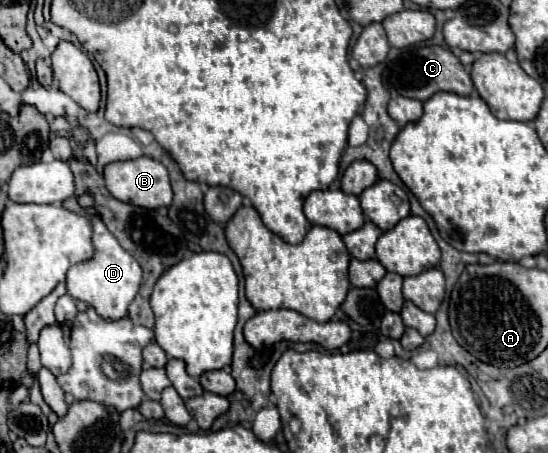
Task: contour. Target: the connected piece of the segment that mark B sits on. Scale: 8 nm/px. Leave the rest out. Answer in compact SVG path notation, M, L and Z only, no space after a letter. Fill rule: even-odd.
M138 157L138 159L128 159L128 161L114 161L104 167L104 181L106 189L116 197L122 199L124 203L134 203L138 207L168 207L172 199L172 187L168 179L166 167L152 159L152 157Z

